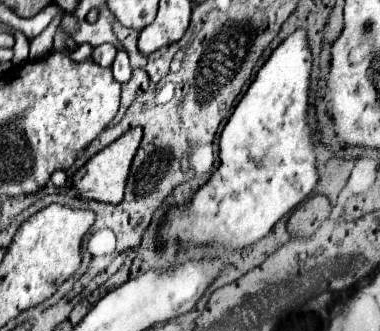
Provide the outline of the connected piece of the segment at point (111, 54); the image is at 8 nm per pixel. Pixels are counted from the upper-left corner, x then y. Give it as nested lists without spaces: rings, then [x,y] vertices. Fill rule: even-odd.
[[[102,44],[94,48],[94,62],[100,66],[112,66],[112,60],[116,58],[116,46],[114,44]]]

